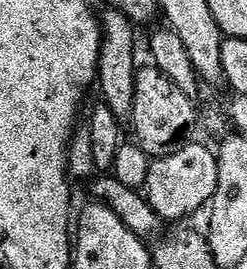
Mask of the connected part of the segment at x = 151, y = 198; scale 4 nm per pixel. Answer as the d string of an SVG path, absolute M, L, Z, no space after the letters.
M188 142L170 155L160 156L148 169L143 193L158 217L164 222L189 219L197 210L208 206L218 188L218 163L214 150Z

